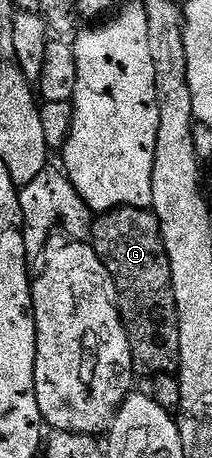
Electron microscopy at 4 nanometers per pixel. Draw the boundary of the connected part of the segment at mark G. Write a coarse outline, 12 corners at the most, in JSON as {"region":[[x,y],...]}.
{"region":[[153,210],[89,237],[118,289],[139,375],[173,375],[180,324]]}

